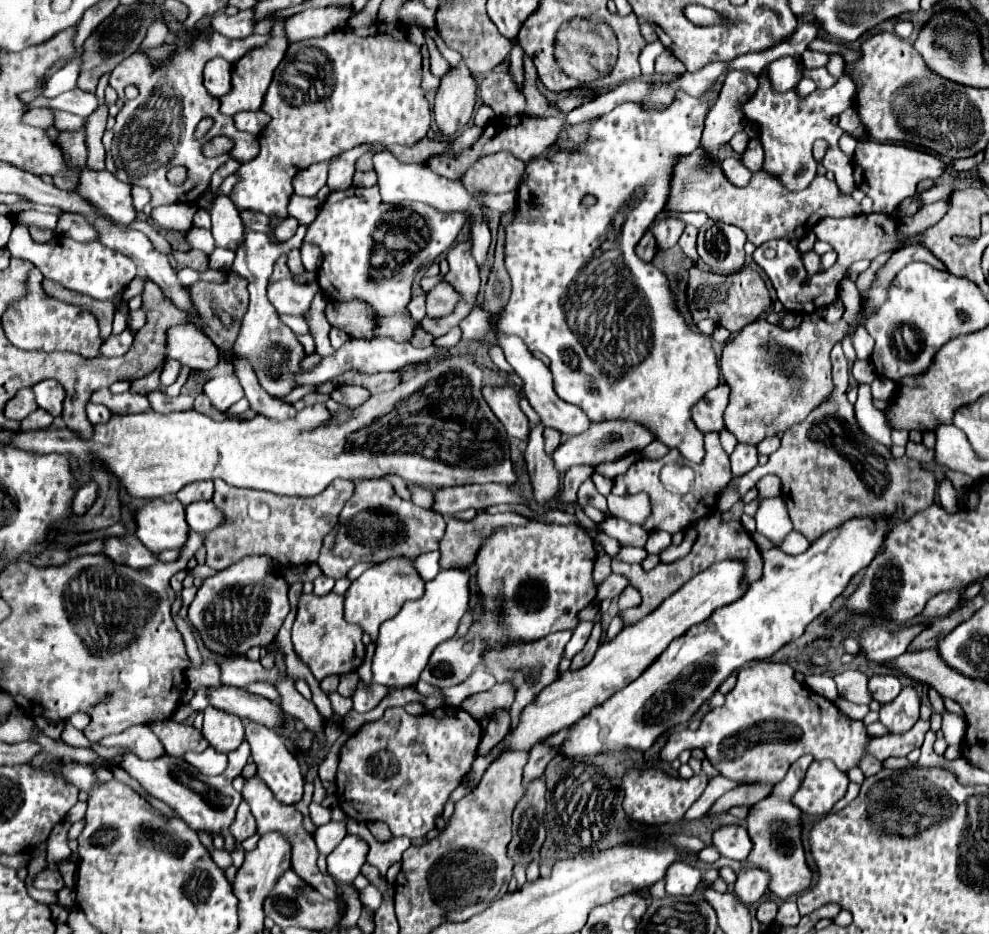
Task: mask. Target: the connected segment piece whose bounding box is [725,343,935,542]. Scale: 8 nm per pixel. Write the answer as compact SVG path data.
M841 343L831 350L830 360L835 382L833 396L815 408L803 424L797 424L783 434L779 450L769 456L765 466L755 466L751 472L733 478L725 488L745 496L759 478L777 474L783 484L781 492L793 526L803 532L809 542L841 526L849 518L897 518L901 510L905 520L909 520L927 510L935 500L935 476L927 466L909 458L893 458L889 448L867 438L859 430L853 404L845 396L849 366Z

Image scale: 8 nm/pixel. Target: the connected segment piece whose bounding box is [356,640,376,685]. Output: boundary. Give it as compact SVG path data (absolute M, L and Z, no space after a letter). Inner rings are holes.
M373 640L366 646L366 654L363 663L361 664L361 668L358 668L356 672L359 675L361 681L365 684L370 685L372 684L372 671L371 671L371 664L372 664L372 657L374 655L376 647L376 640Z

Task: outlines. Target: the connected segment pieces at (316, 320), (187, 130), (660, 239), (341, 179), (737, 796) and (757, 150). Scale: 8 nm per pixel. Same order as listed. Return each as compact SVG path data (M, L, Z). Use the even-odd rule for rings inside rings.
M315 296L311 310L305 314L305 318L309 320L309 326L311 326L311 336L315 338L315 344L317 344L317 354L321 354L323 358L331 356L331 352L333 352L333 346L329 344L331 324L327 322L327 318L323 314L325 304L327 304L325 296Z
M211 26L205 28L185 28L185 34L189 40L181 36L173 36L171 44L175 44L175 64L167 64L167 68L151 68L151 60L147 60L143 54L137 54L135 60L125 60L119 64L109 78L109 84L117 90L117 94L123 98L123 90L127 84L133 84L139 88L139 96L135 100L125 100L123 108L117 114L117 122L111 130L105 132L103 144L107 150L107 170L115 174L115 178L127 182L127 184L137 184L143 186L151 192L151 206L157 204L167 204L167 202L191 202L203 192L209 190L211 176L213 172L227 162L229 158L243 162L249 162L257 156L259 148L259 138L251 136L247 132L239 132L235 128L233 116L223 116L219 112L219 98L211 96L205 86L203 86L203 68L205 64L221 56L225 60L239 60L245 56L249 50L263 46L269 38L269 34L255 34L255 40L231 40L225 38L219 32L211 32ZM211 116L215 120L215 126L207 132L205 140L195 140L193 130L199 124L201 118ZM215 136L227 136L235 142L235 146L215 158L207 158L201 148ZM173 166L187 166L189 174L185 184L181 186L171 186L167 182L167 170Z
M667 218L663 222L659 222L651 232L659 244L659 252L671 248L677 244L679 236L683 234L683 228L685 228L685 222L681 220L673 220L673 218Z
M375 144L372 146L361 145L351 150L342 153L339 160L331 166L331 174L329 174L329 188L331 190L343 190L351 184L351 174L355 172L355 162L360 155L369 151L386 151L382 144Z
M753 784L753 786L737 786L733 790L729 790L727 794L723 794L711 808L707 814L719 814L719 812L727 812L731 806L751 806L755 802L759 802L761 798L765 798L769 792L773 790L773 784Z
M757 138L749 140L749 146L747 146L747 150L743 152L741 158L743 158L743 162L747 164L747 168L751 168L753 172L761 170L761 168L763 168L763 160L765 160L765 152L763 152L761 142L759 142Z

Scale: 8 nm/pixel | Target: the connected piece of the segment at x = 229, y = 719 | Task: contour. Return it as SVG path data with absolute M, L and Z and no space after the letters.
M207 706L203 710L205 722L203 722L203 736L209 740L209 744L219 752L231 752L243 742L243 722L235 714L227 714L219 708Z

